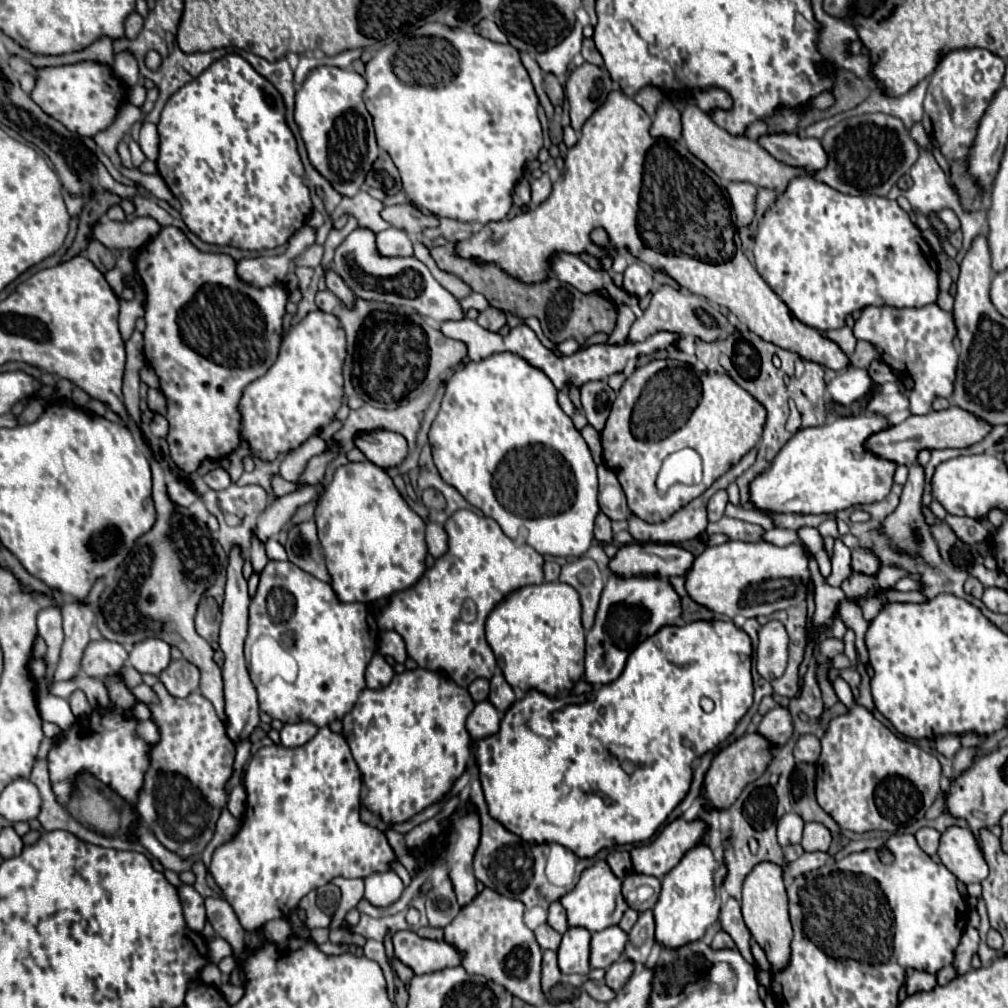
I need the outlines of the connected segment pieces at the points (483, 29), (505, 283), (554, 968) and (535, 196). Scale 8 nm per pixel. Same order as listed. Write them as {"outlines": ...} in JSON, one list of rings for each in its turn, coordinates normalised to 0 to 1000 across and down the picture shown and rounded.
{"outlines":[[[[478,20],[472,24],[472,32],[484,40],[490,40],[490,42],[504,42],[502,36],[496,32],[496,28],[488,22],[488,20]]],[[[450,240],[437,244],[437,246],[429,246],[429,256],[433,258],[437,268],[458,276],[462,282],[466,282],[466,286],[470,290],[480,292],[482,298],[498,310],[506,310],[506,312],[518,313],[518,315],[532,313],[538,321],[540,333],[544,337],[548,337],[550,341],[556,341],[563,335],[571,335],[577,341],[583,333],[587,333],[591,329],[605,331],[611,325],[611,304],[603,298],[599,298],[595,292],[577,292],[577,290],[569,288],[565,282],[560,282],[550,274],[546,274],[538,282],[522,284],[522,282],[502,274],[490,262],[474,264],[470,258],[458,258],[458,256],[448,254],[448,246],[450,246]]],[[[542,942],[538,952],[538,982],[544,986],[544,982],[556,974],[556,970],[558,970],[558,964],[554,962],[554,946],[548,942]]],[[[540,173],[538,177],[530,178],[526,181],[527,186],[527,203],[534,204],[538,202],[544,194],[546,194],[546,188],[548,188],[548,181],[546,181],[546,175]]]]}

